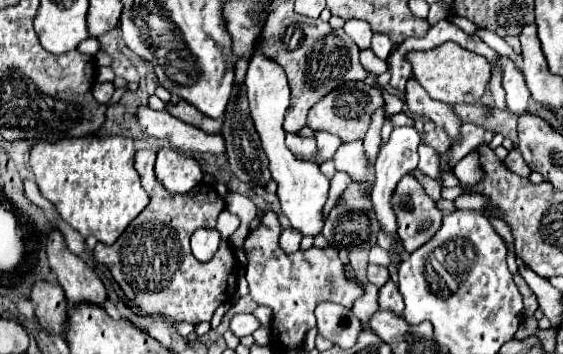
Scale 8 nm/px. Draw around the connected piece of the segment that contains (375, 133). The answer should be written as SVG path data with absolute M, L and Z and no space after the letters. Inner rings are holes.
M380 108L376 114L374 114L374 120L370 124L370 130L364 138L364 148L366 148L366 154L376 160L378 156L378 150L380 150L380 128L384 124L384 108Z

